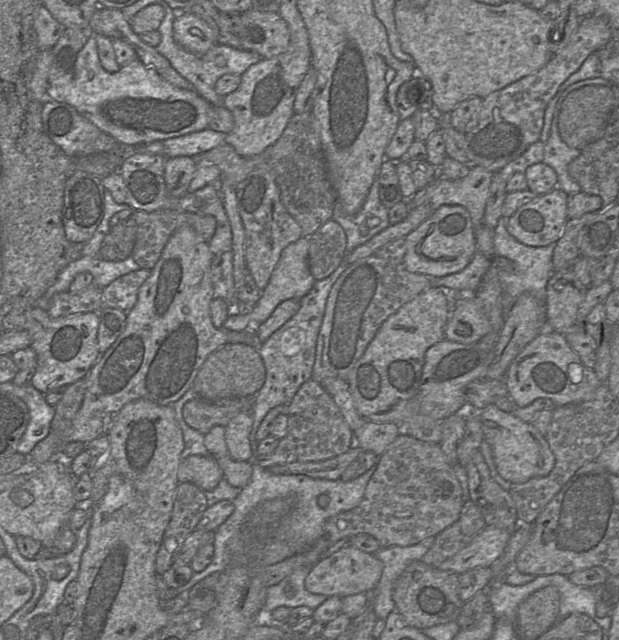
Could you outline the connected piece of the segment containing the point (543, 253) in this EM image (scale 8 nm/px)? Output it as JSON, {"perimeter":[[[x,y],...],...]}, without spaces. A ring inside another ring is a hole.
{"perimeter":[[[502,216],[494,230],[495,256],[505,257],[515,264],[515,269],[511,272],[505,270],[498,271],[498,280],[502,288],[501,304],[505,313],[512,307],[517,297],[524,293],[532,295],[544,304],[547,283],[554,272],[552,256],[555,247],[555,244],[532,247],[519,242],[508,232],[507,220],[508,218]]]}

